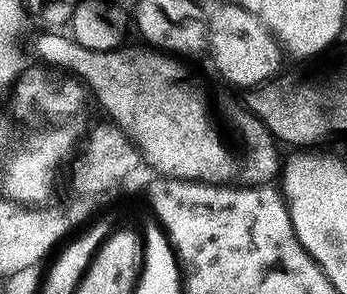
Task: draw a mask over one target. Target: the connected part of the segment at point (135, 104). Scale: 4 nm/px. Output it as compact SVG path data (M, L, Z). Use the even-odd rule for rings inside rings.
M42 31L34 41L34 53L43 66L54 71L69 71L98 96L102 109L113 124L120 126L138 148L139 158L155 169L155 174L181 181L209 181L211 185L265 185L280 173L279 142L264 127L262 120L234 101L213 101L186 78L179 58L149 47L119 48L112 53L97 53L80 47L73 36L62 31Z

